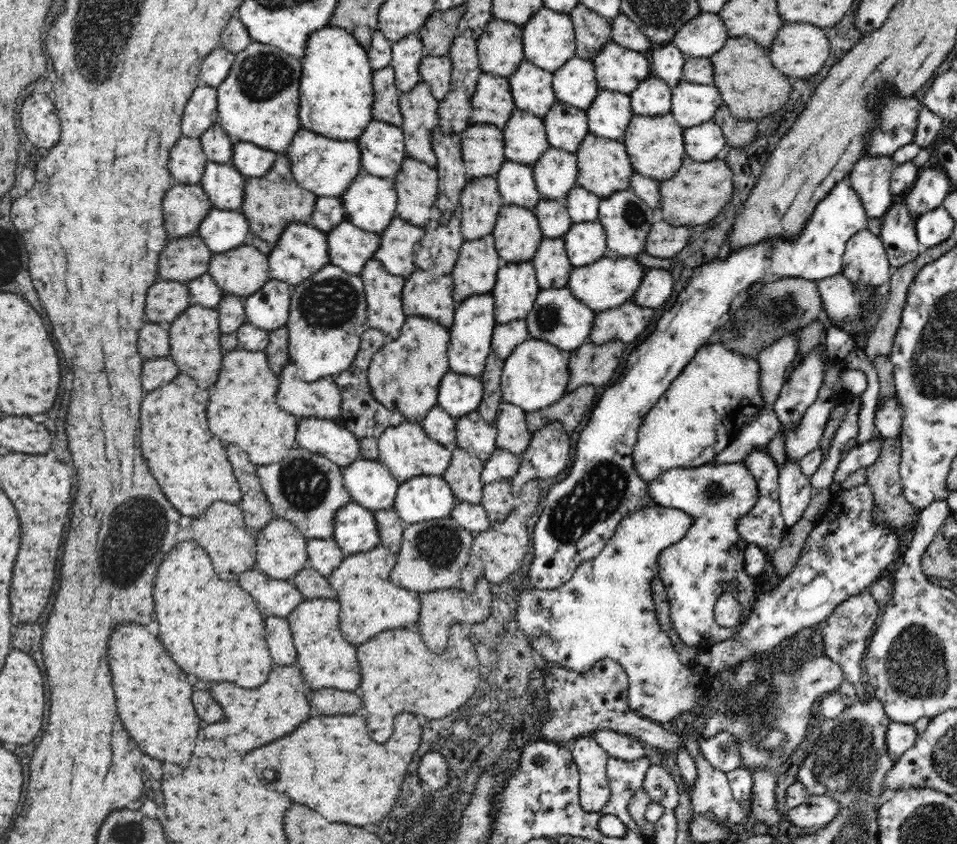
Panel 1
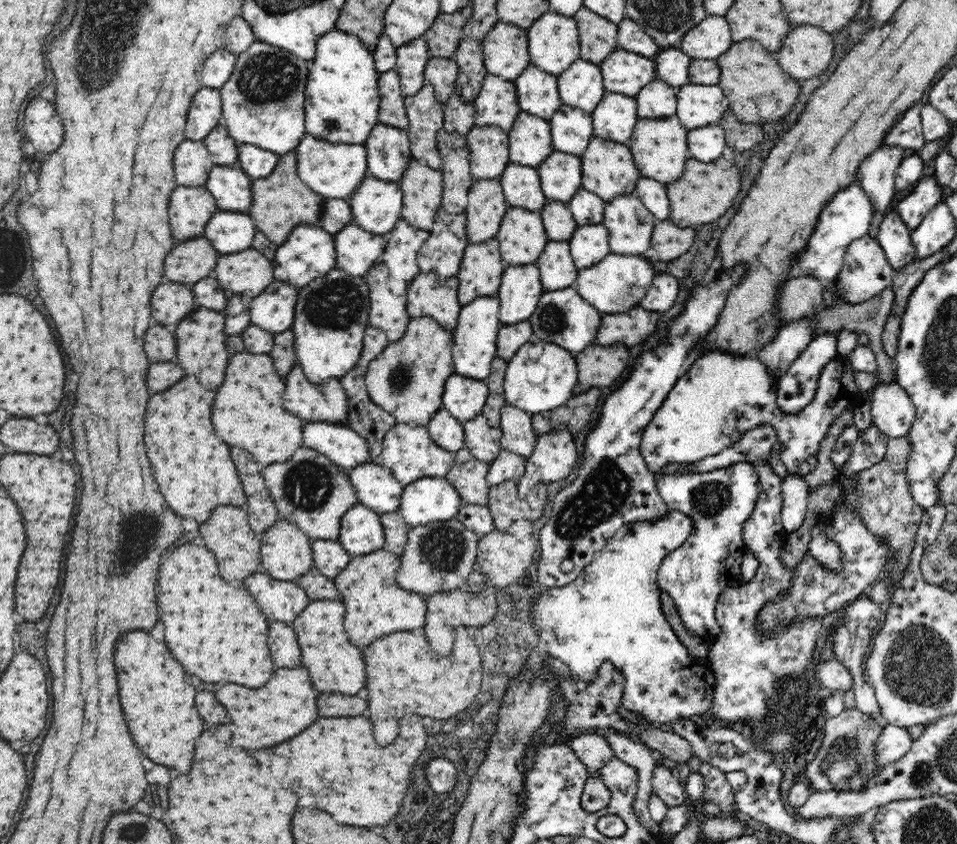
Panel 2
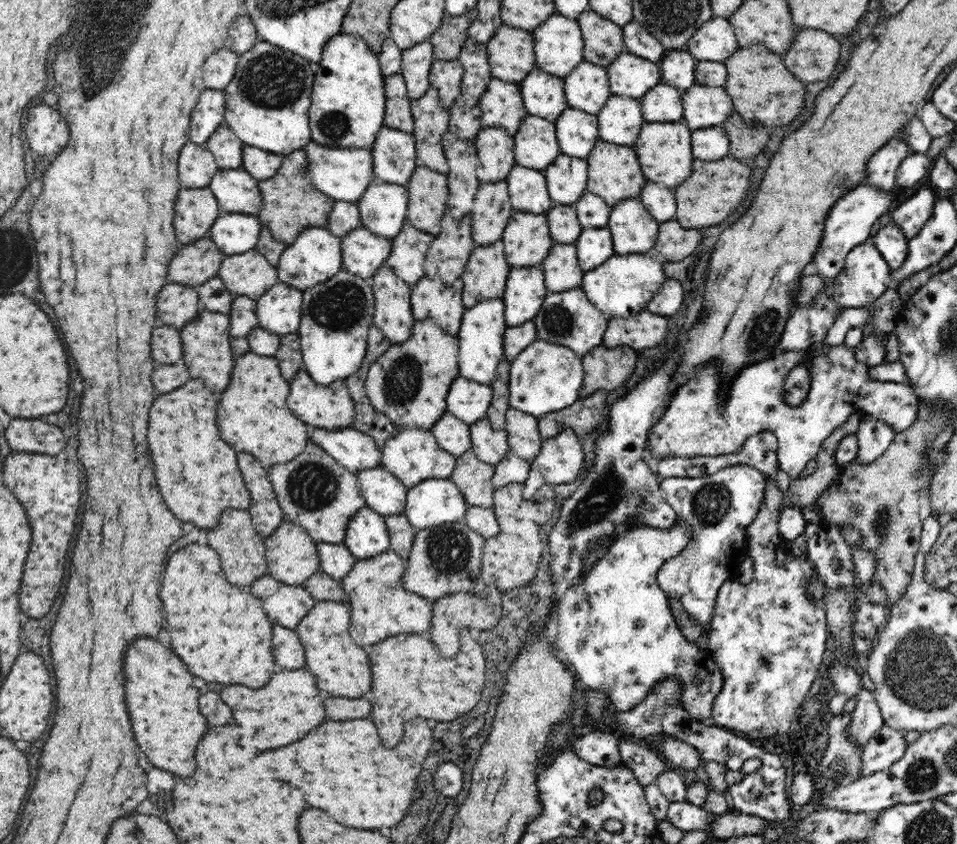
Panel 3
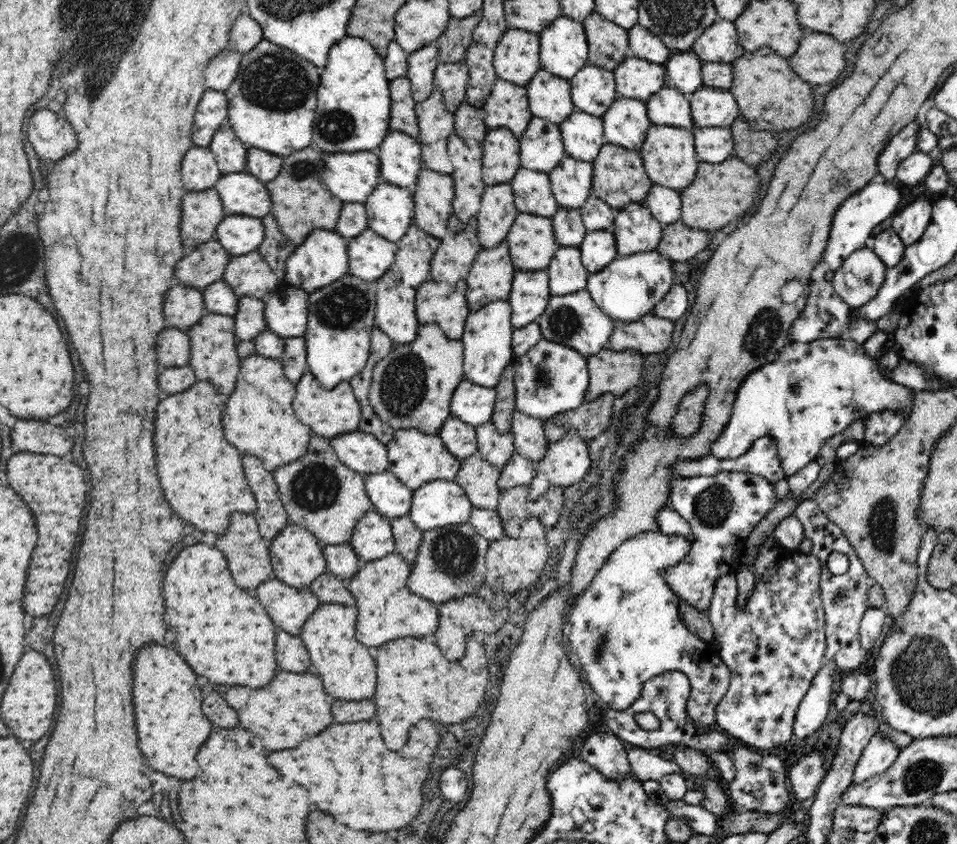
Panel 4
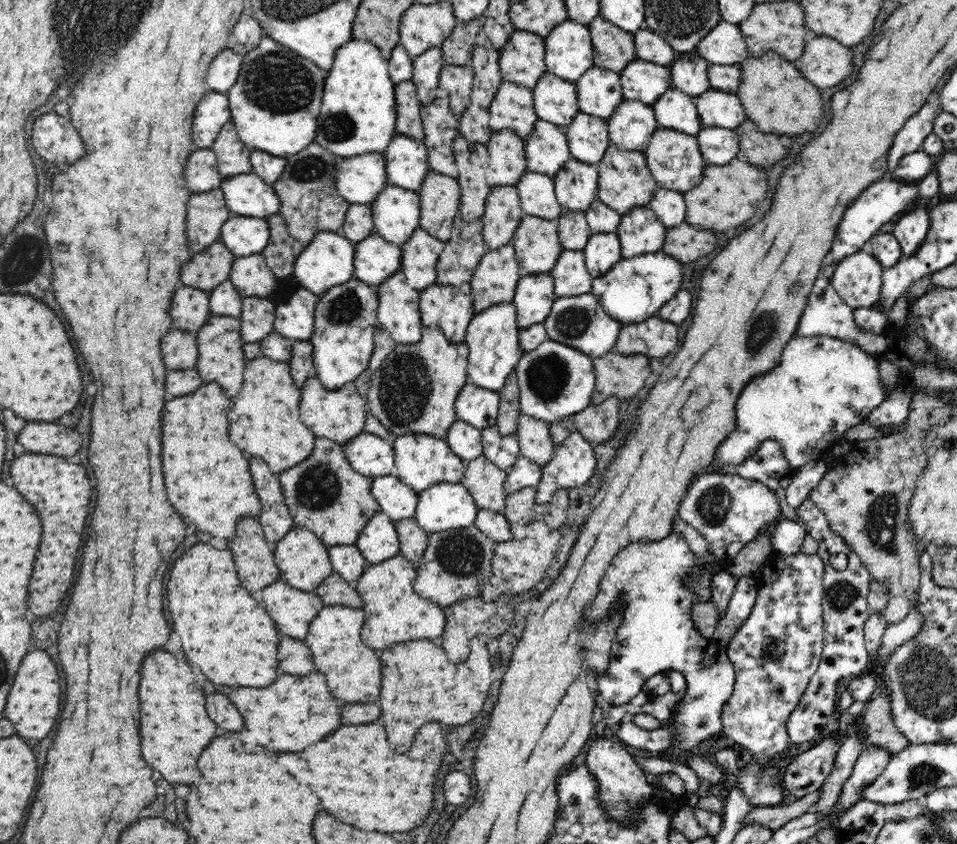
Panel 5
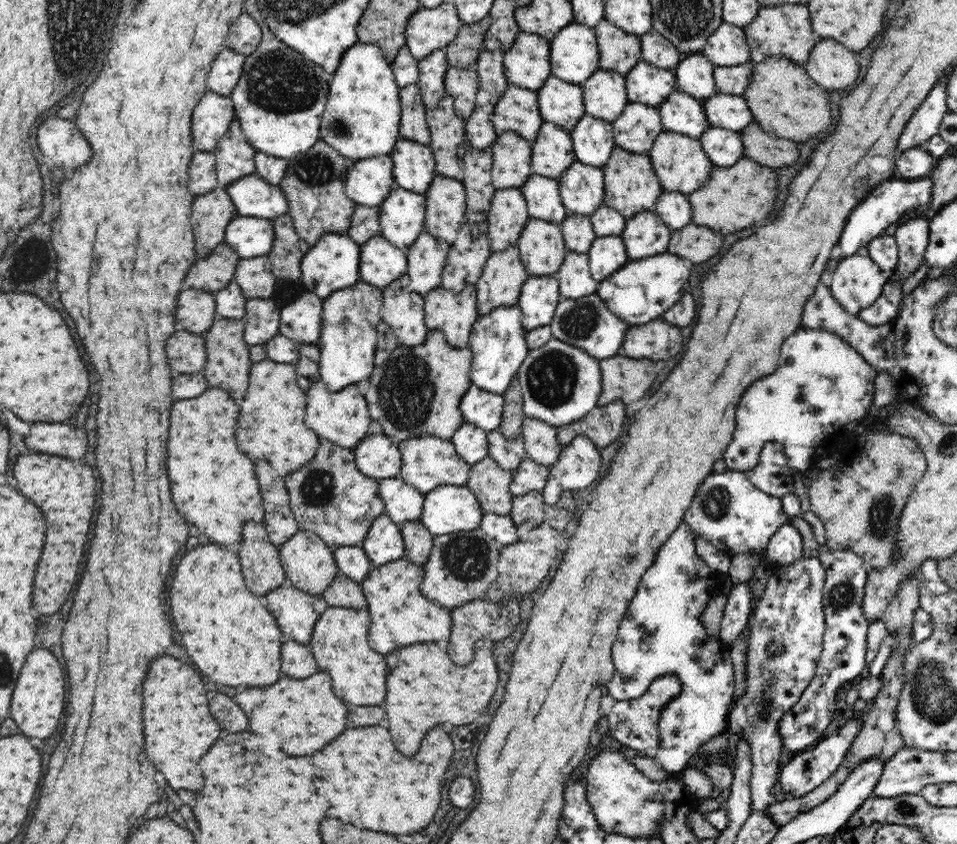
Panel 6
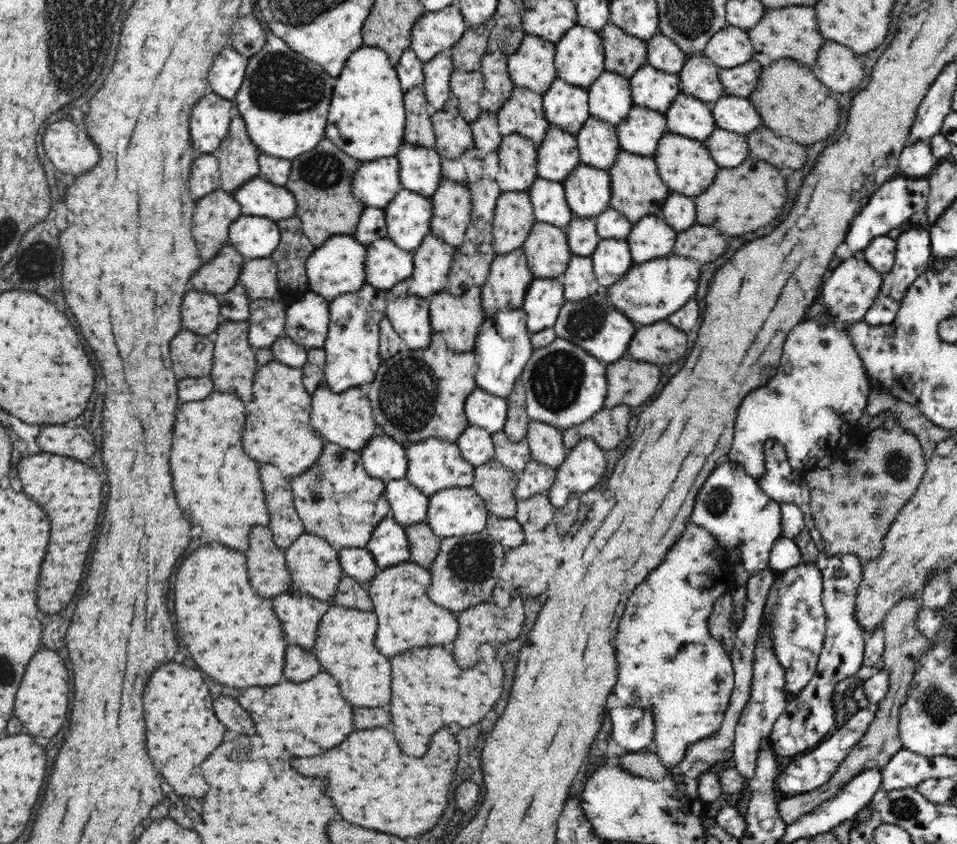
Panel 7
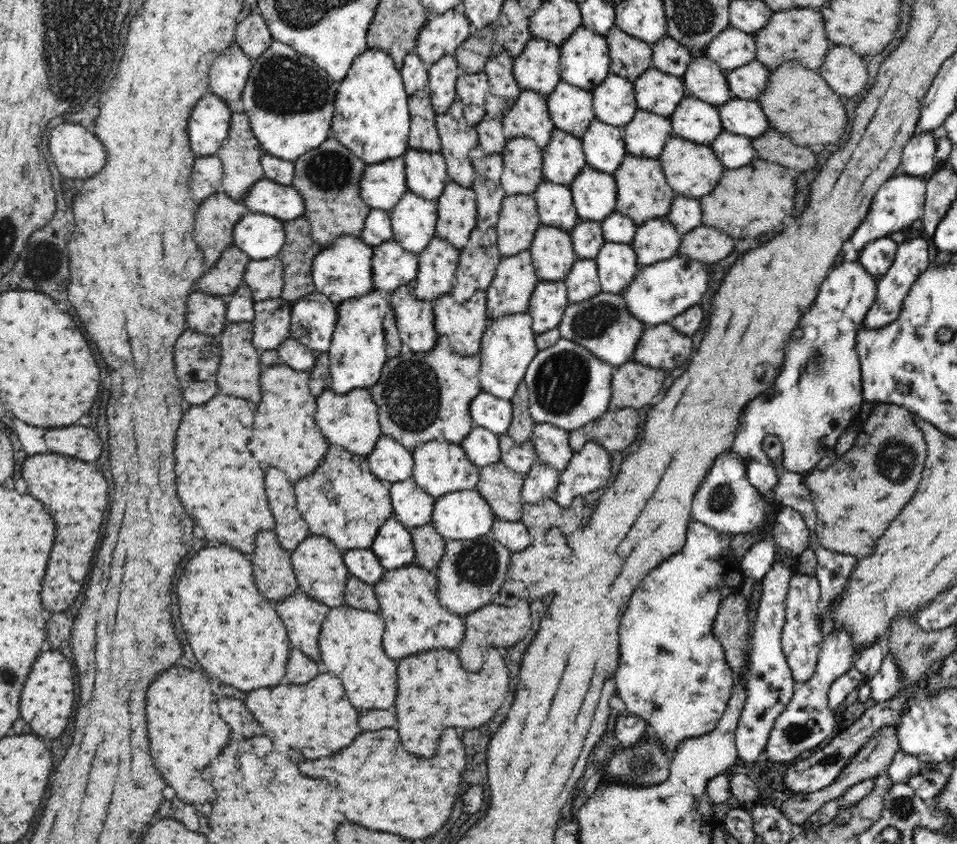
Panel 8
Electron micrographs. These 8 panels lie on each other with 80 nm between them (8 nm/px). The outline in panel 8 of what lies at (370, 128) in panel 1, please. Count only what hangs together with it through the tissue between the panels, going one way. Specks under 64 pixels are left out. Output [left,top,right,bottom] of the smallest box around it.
[403,149,450,201]

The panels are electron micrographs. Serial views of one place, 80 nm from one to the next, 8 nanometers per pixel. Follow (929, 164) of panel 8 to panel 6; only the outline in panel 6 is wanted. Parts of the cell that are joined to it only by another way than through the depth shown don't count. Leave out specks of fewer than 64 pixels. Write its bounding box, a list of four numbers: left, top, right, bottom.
[896,146,934,179]

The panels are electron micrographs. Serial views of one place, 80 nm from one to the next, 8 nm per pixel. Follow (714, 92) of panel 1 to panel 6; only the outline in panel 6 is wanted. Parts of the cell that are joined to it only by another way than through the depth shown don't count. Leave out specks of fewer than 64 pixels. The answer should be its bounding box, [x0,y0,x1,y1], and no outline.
[702,93,755,133]

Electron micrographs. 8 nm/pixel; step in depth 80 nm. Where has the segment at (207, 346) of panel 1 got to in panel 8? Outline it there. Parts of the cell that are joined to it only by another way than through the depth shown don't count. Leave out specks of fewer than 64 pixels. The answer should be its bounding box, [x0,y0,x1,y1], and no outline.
[215,322,264,402]

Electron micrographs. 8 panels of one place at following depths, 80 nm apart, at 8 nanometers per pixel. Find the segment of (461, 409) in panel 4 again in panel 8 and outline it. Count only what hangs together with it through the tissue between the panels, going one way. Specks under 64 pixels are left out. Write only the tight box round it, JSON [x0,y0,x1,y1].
[469,391,513,436]

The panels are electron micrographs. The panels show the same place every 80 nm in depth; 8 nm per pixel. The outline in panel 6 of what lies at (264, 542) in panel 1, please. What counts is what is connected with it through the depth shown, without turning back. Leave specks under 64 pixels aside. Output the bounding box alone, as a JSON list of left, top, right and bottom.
[279,530,339,596]

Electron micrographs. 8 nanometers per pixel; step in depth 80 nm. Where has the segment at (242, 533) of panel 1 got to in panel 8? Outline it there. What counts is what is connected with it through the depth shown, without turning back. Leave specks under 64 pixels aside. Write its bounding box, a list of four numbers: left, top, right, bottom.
[252,530,300,602]

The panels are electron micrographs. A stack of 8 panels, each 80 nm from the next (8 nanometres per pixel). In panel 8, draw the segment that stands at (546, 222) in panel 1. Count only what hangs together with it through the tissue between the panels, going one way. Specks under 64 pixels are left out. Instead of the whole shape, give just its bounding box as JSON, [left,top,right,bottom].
[570,221,605,260]

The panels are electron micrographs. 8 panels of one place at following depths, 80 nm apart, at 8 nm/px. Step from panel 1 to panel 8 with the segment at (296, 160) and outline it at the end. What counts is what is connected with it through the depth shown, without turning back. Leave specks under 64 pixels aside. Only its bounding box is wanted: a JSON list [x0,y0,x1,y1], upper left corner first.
[361,157,409,211]

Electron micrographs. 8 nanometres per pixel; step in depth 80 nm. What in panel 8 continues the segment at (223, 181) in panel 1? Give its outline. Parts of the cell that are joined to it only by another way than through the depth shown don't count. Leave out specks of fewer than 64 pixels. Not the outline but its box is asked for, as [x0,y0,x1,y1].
[245,179,305,221]

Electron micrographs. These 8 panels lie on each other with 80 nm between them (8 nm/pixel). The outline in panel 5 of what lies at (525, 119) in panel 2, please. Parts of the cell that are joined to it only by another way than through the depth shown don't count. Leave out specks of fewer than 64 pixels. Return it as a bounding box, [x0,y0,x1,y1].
[525,119,573,177]

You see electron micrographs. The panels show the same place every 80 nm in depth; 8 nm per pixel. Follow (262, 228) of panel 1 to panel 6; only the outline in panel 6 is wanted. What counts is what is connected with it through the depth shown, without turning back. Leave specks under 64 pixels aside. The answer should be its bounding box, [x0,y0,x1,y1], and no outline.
[280,140,358,247]

